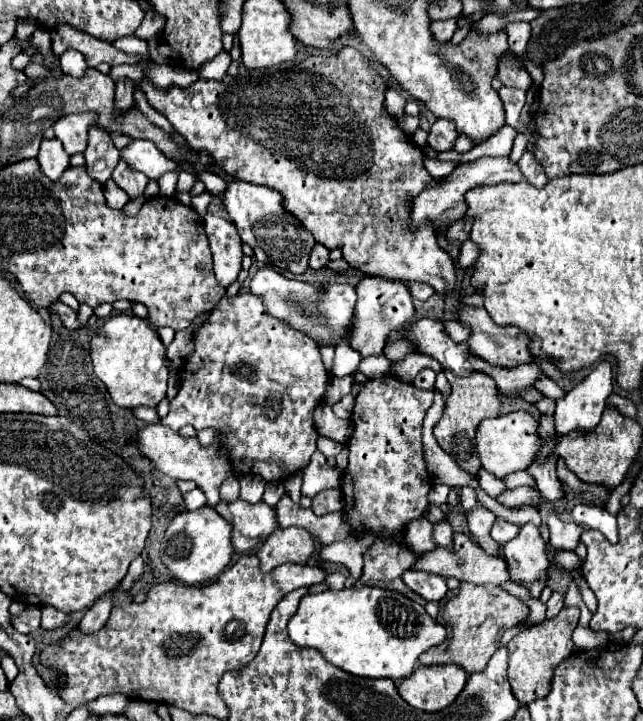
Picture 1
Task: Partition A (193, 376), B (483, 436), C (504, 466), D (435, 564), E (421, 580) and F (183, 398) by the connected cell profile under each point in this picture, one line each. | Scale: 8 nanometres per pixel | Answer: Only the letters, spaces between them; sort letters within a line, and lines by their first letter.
A F
B C
D
E

